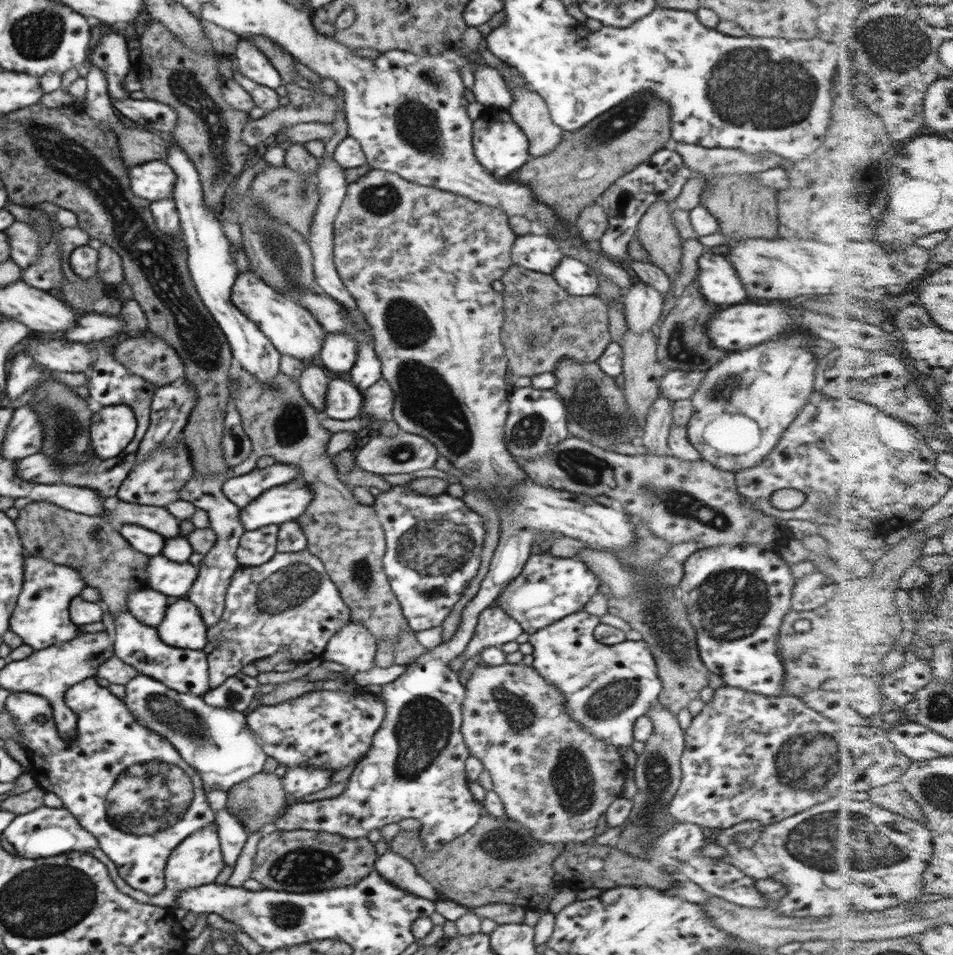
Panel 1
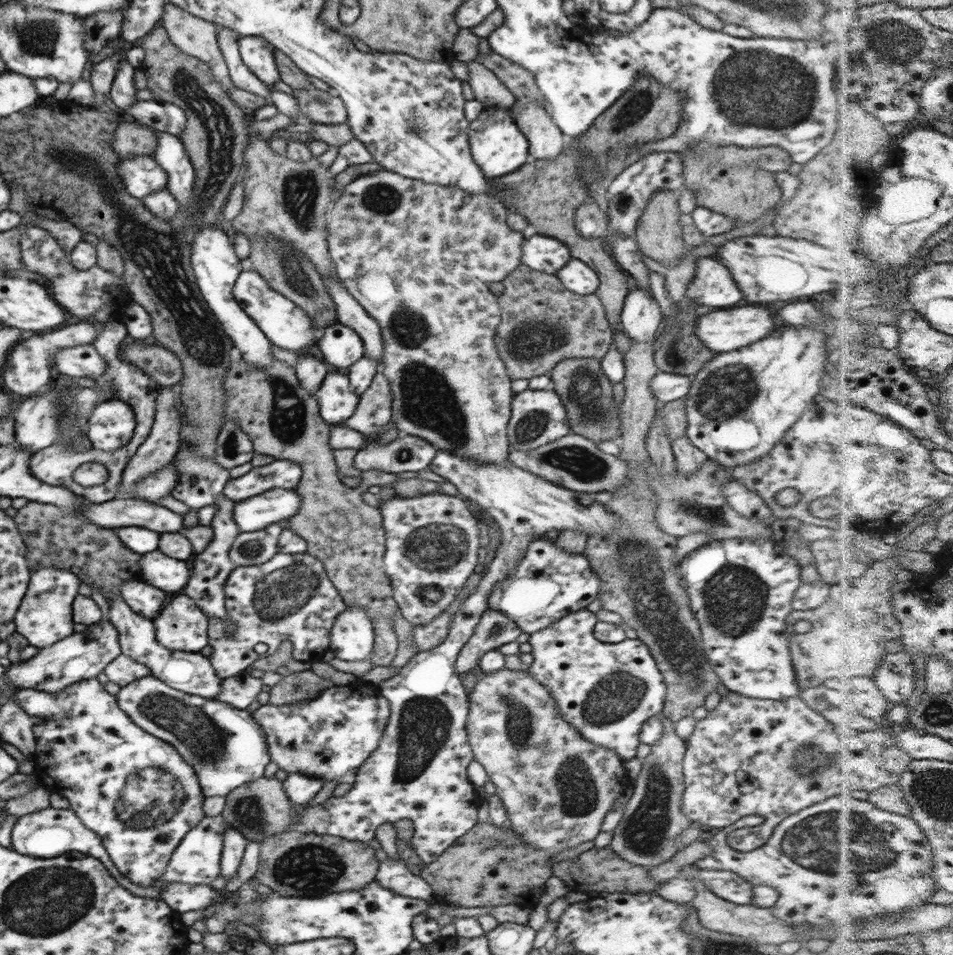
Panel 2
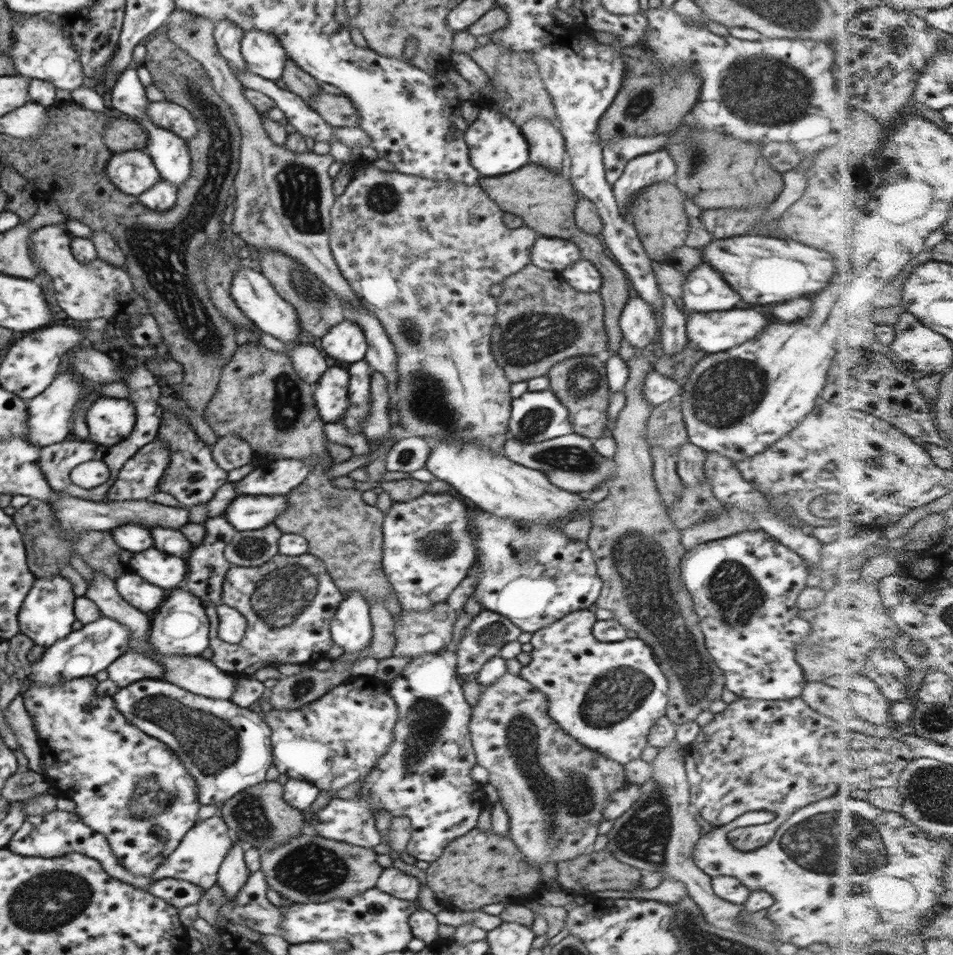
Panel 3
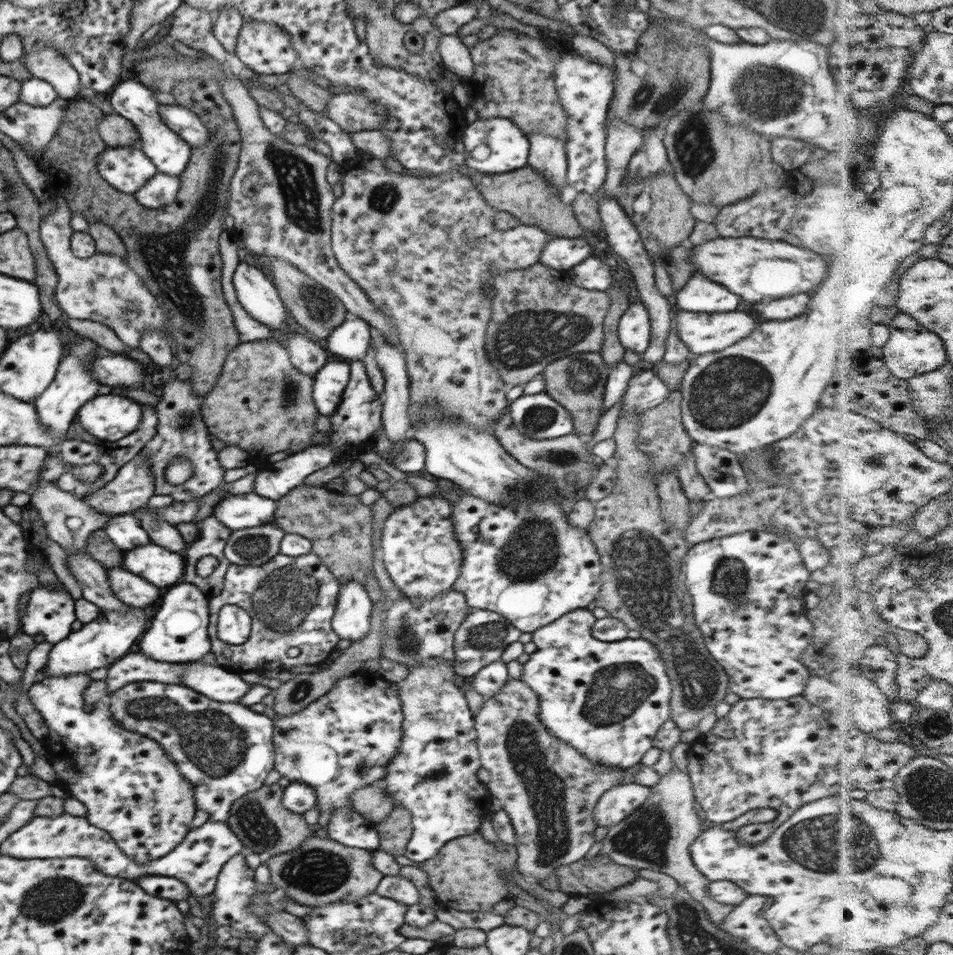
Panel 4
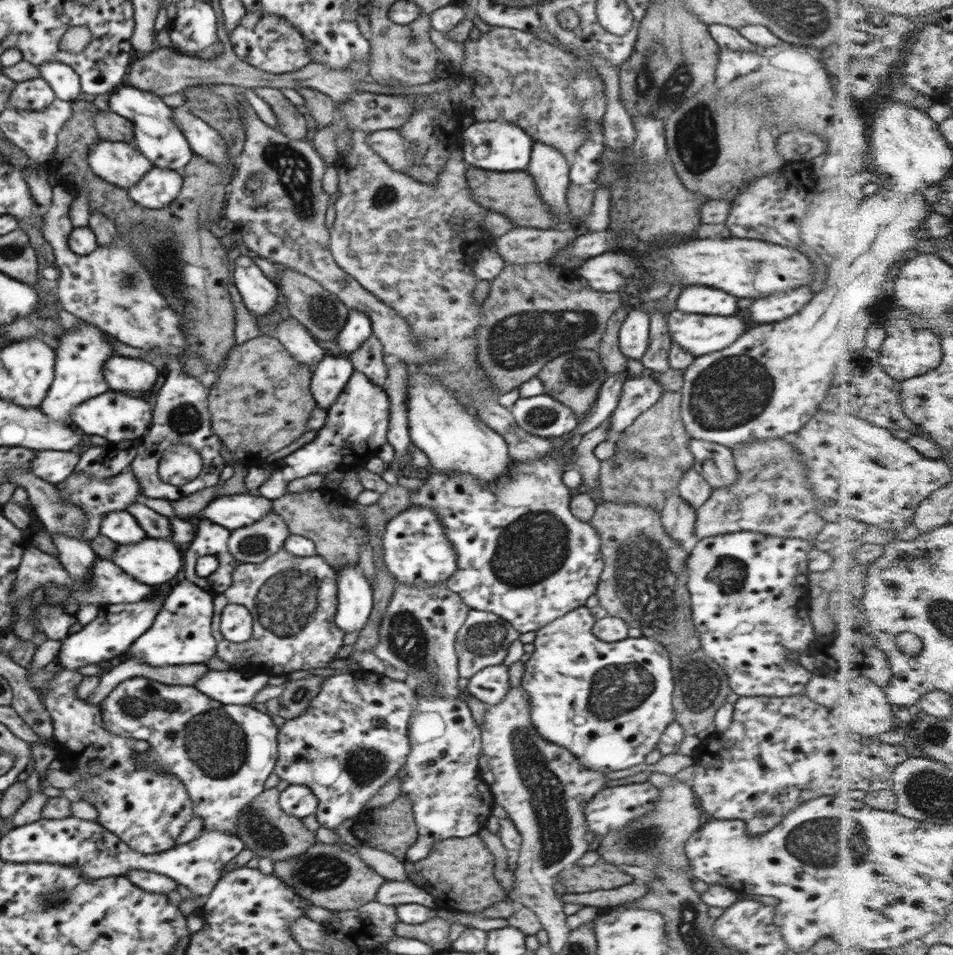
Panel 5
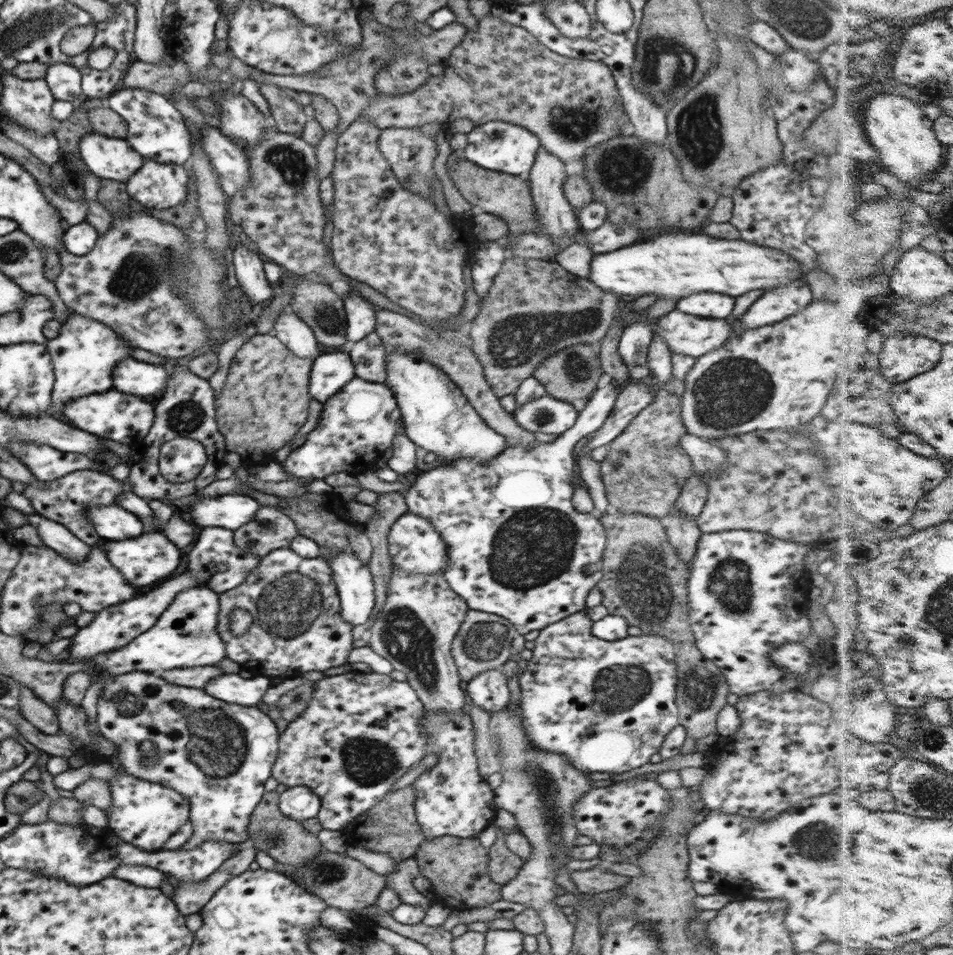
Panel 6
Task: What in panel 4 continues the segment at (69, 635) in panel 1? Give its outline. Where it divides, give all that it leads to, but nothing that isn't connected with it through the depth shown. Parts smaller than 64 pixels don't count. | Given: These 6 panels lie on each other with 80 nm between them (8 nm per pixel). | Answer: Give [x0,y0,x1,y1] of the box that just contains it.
[21,585,76,645]

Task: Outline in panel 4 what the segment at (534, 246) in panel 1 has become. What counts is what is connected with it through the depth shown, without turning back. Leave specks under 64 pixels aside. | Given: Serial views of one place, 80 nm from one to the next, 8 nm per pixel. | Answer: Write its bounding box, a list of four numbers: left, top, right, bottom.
[539,237,596,271]

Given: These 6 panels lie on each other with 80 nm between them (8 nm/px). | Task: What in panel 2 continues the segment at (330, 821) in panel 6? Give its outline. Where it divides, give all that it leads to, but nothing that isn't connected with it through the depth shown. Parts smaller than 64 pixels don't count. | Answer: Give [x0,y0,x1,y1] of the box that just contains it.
[252,681,390,783]

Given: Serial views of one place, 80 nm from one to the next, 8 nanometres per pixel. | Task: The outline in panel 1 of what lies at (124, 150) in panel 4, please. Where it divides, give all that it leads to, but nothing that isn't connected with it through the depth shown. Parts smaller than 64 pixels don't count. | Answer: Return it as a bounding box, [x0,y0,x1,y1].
[128,160,176,201]

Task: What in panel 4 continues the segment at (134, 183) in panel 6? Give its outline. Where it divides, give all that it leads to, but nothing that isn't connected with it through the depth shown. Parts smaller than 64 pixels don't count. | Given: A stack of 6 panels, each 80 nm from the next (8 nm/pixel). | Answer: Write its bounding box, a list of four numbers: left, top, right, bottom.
[132,172,180,209]

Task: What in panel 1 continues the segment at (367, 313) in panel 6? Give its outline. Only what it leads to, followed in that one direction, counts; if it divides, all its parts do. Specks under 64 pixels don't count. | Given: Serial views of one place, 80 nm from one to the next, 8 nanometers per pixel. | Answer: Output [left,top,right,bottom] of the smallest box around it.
[319,332,358,372]

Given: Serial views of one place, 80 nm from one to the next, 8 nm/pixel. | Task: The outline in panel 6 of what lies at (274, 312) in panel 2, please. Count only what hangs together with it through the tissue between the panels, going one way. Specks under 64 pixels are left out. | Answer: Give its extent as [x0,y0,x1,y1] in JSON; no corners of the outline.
[232,243,274,307]

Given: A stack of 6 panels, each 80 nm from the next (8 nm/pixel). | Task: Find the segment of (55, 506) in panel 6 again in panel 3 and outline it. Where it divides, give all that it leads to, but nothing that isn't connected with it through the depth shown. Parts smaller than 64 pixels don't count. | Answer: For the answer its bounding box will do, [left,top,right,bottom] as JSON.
[104,434,170,501]

